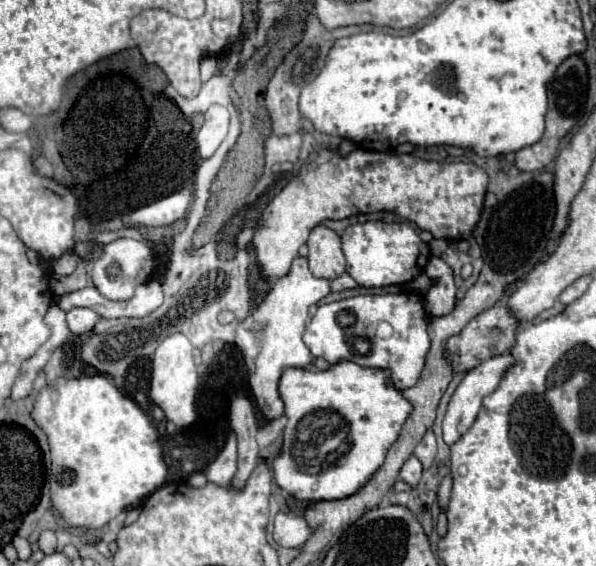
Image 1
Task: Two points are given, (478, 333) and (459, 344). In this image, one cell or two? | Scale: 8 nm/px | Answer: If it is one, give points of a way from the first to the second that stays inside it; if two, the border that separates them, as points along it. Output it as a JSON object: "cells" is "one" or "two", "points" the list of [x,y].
{"cells":"one","points":[[468,338]]}

